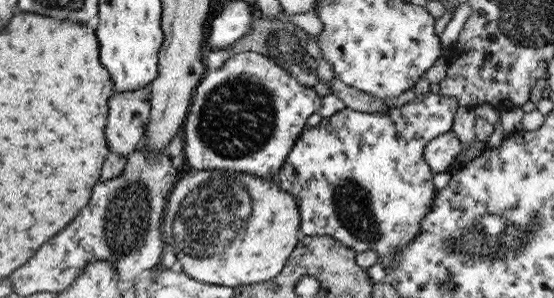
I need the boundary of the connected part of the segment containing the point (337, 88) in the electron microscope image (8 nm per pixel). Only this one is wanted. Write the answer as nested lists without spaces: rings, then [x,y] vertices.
[[[336,78],[328,82],[328,85],[332,88],[332,94],[336,94],[348,108],[367,113],[385,113],[385,110],[389,107],[383,99],[348,86]]]

